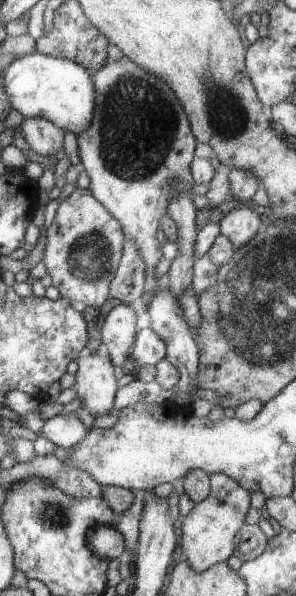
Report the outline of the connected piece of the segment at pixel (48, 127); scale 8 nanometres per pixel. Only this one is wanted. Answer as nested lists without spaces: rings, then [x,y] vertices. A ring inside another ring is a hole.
[[[24,117],[22,120],[21,135],[30,144],[34,153],[44,157],[54,157],[64,150],[64,134],[52,121],[42,117]]]

